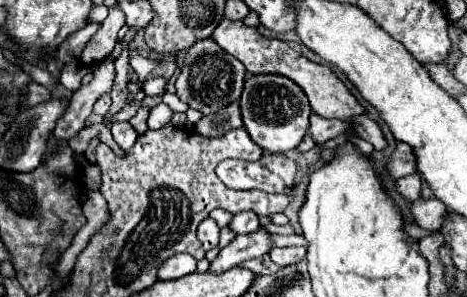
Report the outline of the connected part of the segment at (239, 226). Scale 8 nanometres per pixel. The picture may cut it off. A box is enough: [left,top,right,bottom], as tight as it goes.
[229,211,259,235]

